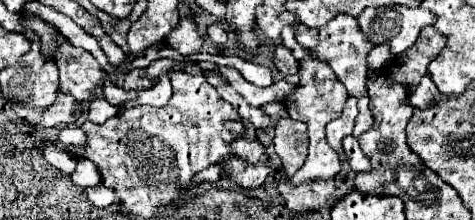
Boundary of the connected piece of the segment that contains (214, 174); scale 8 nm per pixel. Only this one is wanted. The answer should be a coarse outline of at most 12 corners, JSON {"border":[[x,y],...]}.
{"border":[[210,165],[194,175],[196,183],[216,182],[226,173],[224,165]]}

